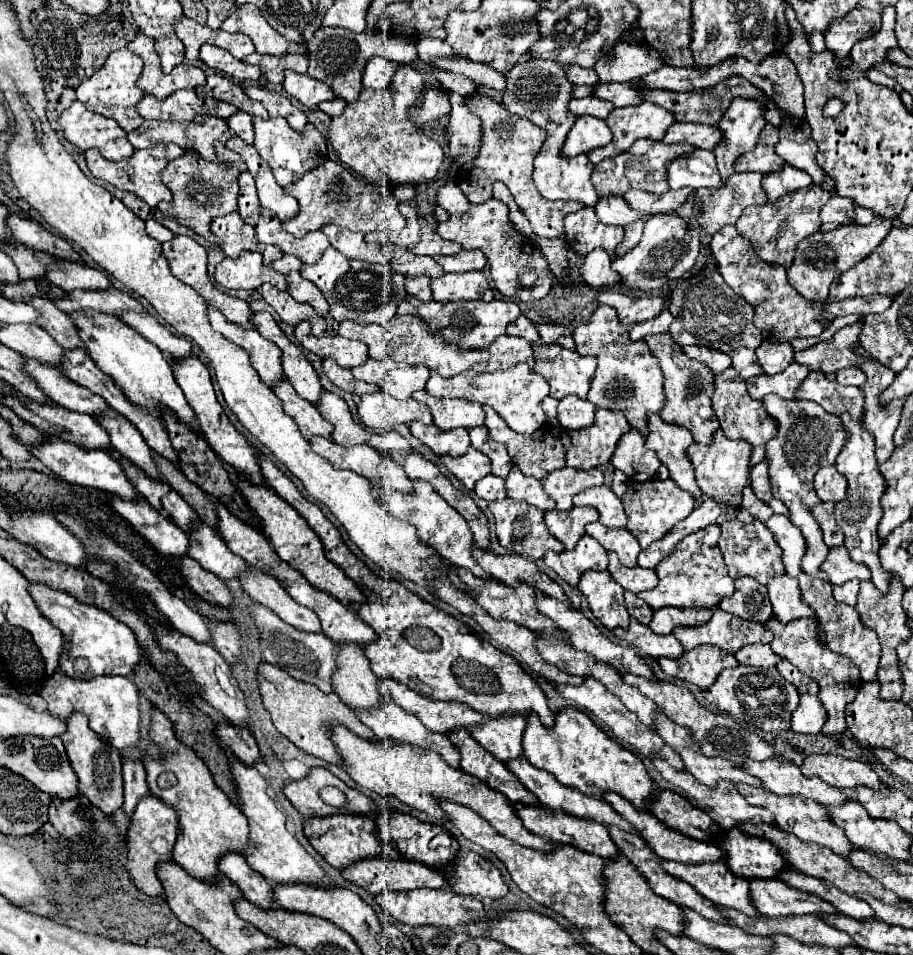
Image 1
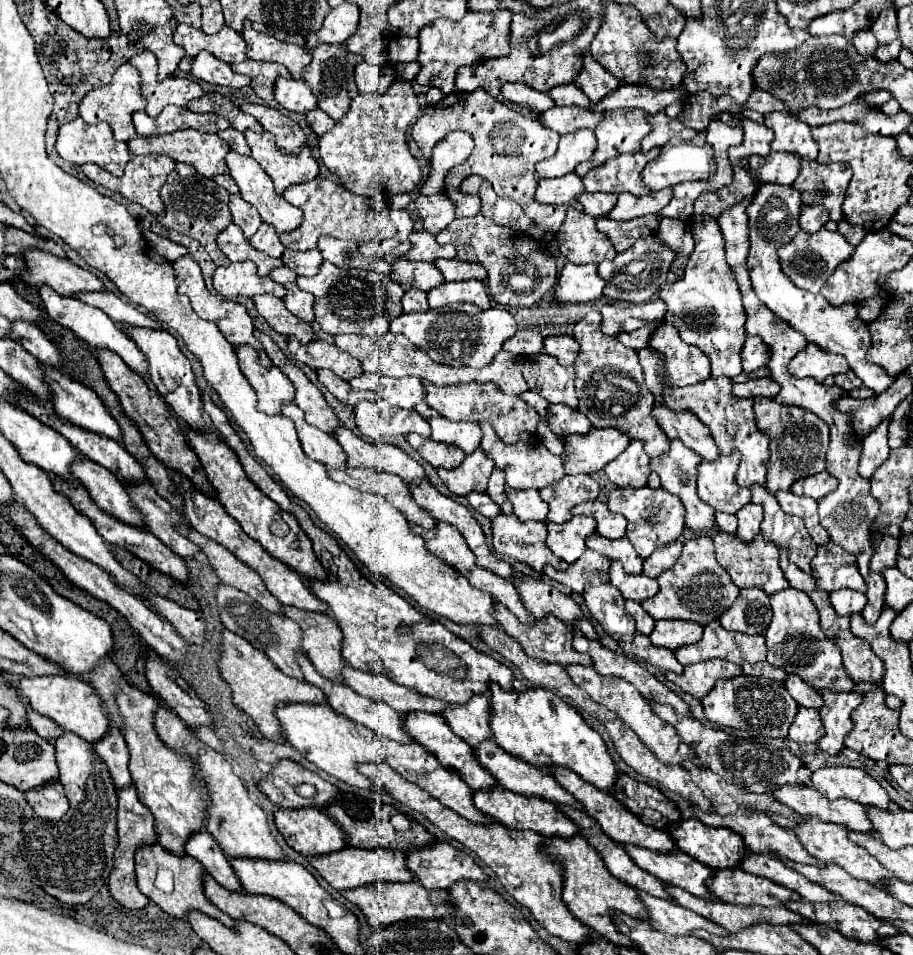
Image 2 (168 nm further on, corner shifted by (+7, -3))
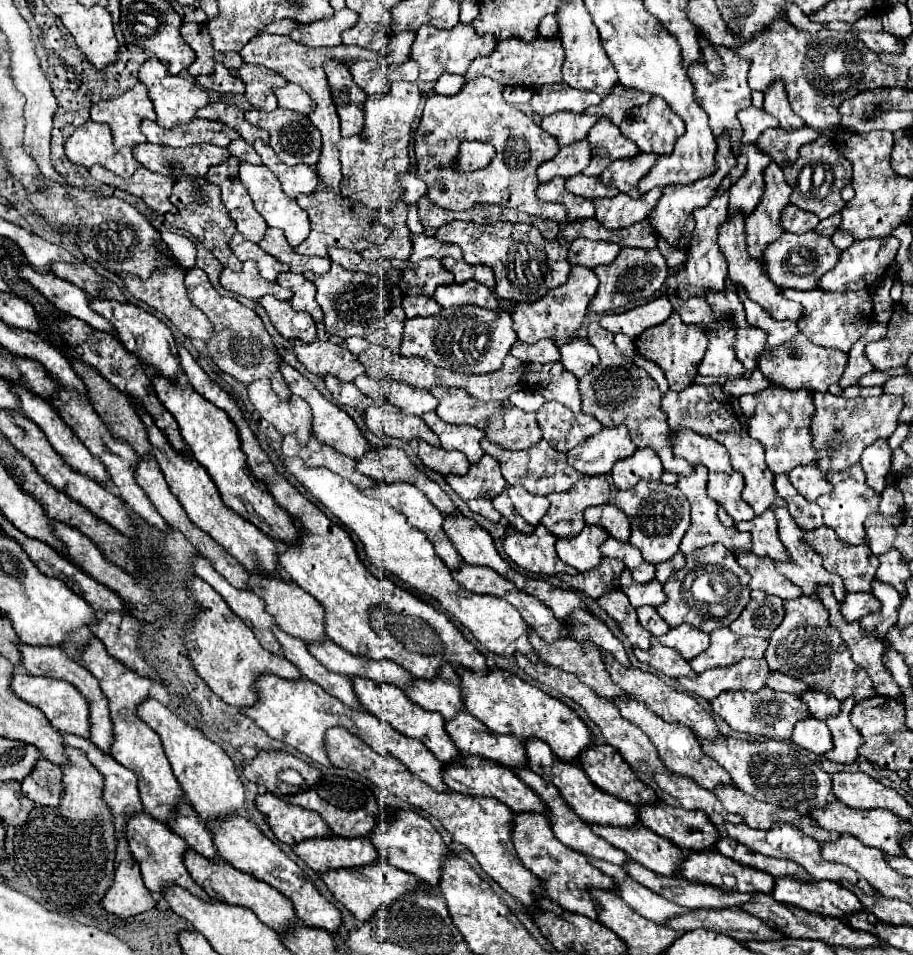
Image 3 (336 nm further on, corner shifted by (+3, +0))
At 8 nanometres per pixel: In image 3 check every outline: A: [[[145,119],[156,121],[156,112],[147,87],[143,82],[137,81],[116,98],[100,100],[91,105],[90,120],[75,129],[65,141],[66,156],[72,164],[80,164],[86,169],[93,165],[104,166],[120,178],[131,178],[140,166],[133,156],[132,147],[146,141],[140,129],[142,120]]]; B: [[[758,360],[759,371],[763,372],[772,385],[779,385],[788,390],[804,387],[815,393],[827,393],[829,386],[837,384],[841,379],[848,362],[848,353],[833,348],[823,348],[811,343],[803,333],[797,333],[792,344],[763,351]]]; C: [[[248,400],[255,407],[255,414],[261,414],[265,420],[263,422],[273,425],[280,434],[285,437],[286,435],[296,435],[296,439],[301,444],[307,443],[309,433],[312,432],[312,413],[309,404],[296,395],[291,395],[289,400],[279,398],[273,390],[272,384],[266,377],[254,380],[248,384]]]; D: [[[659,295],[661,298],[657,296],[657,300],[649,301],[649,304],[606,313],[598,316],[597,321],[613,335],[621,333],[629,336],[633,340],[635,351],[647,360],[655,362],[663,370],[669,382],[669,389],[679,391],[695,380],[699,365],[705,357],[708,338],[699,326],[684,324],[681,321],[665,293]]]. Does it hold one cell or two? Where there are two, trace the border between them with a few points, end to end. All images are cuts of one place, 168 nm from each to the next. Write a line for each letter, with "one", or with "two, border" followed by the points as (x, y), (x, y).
A: two, border (90, 120), (102, 122), (110, 129), (112, 143), (116, 147), (131, 147)
B: one
C: one
D: two, border (673, 310), (666, 319), (648, 327), (633, 340)

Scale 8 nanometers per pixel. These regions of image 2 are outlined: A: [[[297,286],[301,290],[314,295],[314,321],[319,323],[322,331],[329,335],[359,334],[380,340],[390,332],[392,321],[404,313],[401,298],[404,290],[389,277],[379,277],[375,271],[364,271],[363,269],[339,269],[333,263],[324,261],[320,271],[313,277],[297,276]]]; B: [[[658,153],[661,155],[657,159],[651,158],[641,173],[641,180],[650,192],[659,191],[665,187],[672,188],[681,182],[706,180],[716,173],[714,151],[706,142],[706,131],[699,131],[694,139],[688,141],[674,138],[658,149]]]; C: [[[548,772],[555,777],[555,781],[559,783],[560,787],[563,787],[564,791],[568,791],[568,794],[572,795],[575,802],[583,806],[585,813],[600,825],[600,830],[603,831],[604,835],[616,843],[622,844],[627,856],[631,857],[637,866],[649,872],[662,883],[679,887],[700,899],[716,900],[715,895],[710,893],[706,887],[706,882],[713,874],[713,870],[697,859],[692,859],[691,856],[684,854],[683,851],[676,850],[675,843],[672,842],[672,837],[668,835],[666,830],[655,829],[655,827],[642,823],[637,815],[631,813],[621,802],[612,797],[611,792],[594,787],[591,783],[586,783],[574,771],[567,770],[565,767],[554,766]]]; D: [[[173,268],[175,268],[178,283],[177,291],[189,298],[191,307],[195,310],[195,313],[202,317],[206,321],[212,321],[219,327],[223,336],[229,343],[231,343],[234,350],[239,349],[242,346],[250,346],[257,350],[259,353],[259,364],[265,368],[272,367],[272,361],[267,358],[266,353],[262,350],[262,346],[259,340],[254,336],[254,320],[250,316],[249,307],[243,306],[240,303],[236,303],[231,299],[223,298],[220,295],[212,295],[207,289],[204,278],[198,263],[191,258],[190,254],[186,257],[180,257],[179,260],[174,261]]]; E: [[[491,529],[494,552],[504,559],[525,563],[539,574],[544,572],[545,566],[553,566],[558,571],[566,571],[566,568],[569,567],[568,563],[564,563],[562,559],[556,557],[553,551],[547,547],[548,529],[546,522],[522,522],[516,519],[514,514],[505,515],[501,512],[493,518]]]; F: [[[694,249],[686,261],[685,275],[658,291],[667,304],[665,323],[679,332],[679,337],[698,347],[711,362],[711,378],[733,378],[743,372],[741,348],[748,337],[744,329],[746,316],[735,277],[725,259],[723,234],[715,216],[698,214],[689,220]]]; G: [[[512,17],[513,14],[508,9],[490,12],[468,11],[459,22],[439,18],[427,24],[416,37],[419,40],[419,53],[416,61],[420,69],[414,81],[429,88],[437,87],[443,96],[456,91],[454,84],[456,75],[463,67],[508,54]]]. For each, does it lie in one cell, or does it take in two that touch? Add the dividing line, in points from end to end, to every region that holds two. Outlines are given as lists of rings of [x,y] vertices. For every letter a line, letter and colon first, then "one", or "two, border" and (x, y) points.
A: one
B: one
C: two, border (622, 844), (639, 844), (661, 852), (675, 850)
D: one
E: one
F: one
G: one

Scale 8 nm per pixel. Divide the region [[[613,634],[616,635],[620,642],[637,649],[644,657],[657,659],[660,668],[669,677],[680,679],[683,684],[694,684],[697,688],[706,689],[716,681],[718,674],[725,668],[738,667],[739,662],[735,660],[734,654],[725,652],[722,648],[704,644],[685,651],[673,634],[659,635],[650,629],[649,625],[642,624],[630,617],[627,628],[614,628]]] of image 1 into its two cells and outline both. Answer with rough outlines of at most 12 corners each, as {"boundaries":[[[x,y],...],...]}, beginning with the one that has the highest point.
{"boundaries":[[[630,617],[612,632],[646,658],[679,658],[685,651],[673,634],[656,634]],[[711,644],[657,660],[667,676],[712,686],[722,670],[739,665]]]}

